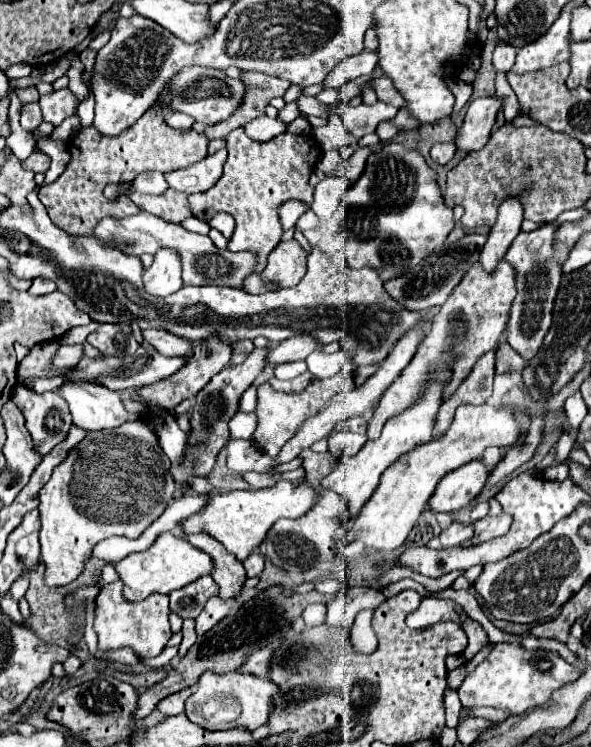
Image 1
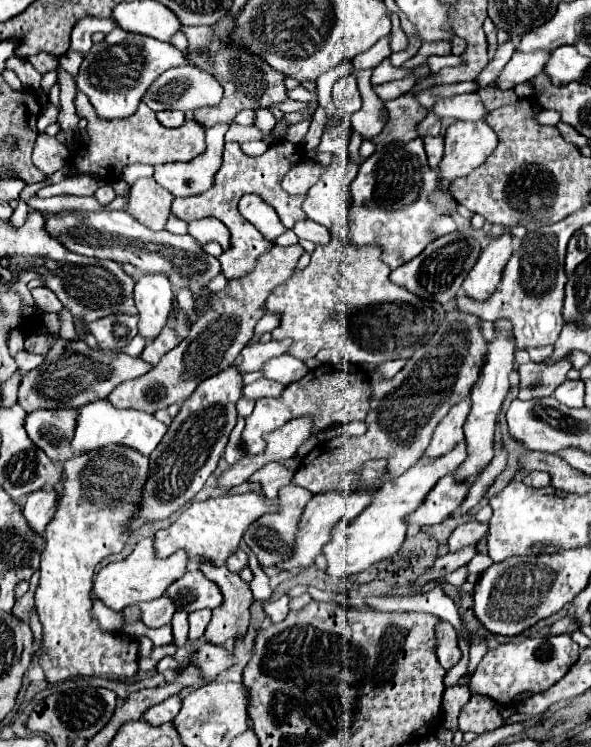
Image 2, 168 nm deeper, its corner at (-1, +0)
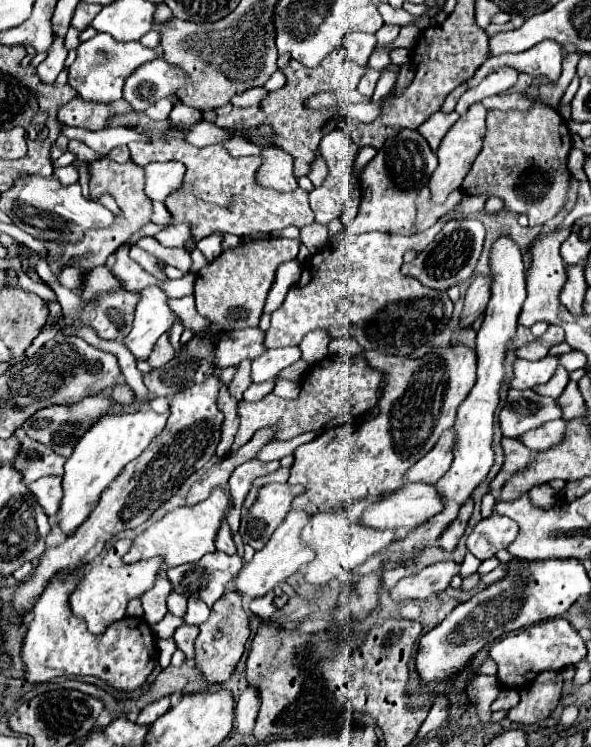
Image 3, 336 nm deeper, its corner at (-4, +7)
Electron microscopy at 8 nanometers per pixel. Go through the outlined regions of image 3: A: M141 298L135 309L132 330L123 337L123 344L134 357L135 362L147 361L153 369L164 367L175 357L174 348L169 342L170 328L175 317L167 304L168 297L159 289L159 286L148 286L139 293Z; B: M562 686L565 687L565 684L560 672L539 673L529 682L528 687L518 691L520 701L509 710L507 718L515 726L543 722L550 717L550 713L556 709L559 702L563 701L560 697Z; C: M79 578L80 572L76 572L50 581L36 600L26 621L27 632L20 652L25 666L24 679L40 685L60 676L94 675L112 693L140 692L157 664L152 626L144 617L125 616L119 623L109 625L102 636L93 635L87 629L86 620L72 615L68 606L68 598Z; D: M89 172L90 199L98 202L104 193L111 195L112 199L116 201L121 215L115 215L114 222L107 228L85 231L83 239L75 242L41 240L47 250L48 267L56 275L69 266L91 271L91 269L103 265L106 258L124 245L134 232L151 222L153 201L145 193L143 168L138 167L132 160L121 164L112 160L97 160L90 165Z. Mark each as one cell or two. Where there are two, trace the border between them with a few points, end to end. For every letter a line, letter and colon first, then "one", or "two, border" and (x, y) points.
A: two, border (168, 332), (165, 332), (154, 343), (147, 360)
B: one
C: one
D: one

